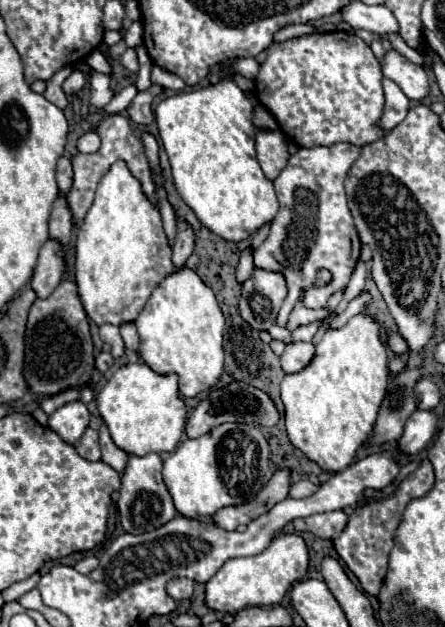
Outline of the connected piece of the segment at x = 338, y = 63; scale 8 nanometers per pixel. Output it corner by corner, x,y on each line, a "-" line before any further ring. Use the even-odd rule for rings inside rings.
347,31
313,33
269,47
267,59
261,65
259,75
255,79
255,97
267,111
273,113
281,131
301,147
333,145
339,141
363,147
387,135
387,131
381,127
383,115
381,77
383,77
381,65
361,37

